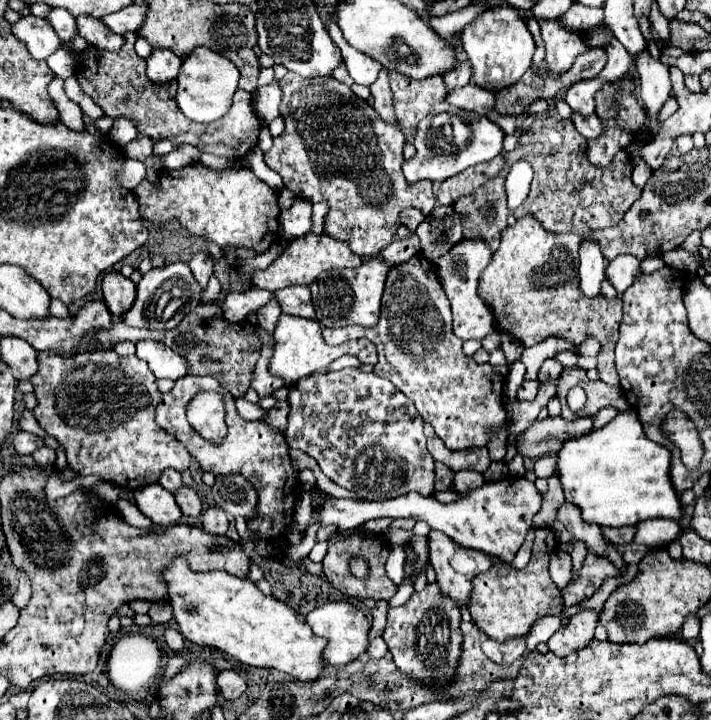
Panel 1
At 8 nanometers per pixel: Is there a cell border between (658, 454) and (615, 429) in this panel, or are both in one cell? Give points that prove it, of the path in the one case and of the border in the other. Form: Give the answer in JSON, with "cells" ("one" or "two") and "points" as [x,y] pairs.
{"cells":"one","points":[[637,444]]}

